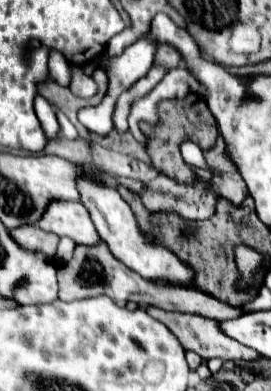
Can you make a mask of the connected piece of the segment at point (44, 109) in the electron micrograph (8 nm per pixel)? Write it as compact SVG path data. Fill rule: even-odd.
M40 95L36 97L34 105L36 105L36 115L38 115L38 119L40 119L40 125L42 125L42 129L44 129L46 139L56 139L58 133L60 133L60 125L58 125L58 121L56 121L56 115L54 115L52 105L50 105L44 97L40 97Z

